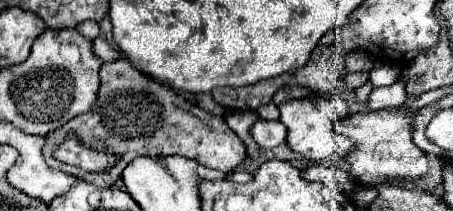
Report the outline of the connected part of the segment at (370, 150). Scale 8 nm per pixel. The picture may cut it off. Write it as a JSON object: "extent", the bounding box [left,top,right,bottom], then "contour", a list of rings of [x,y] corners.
{"extent":[336,108,428,184],"contour":[[[390,108],[378,112],[358,112],[350,114],[346,120],[336,124],[336,132],[348,136],[356,142],[358,150],[348,156],[352,164],[352,176],[362,180],[364,184],[382,184],[388,178],[424,178],[428,172],[428,158],[426,154],[412,142],[412,122],[416,112],[410,108]]]}

